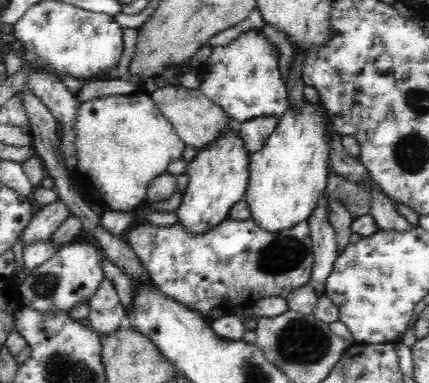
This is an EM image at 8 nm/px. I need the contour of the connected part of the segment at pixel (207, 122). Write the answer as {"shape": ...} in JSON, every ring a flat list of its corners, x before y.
{"shape":[[182,85,164,86,152,92,151,97,162,114,169,119,173,131,185,142,185,146,194,146,196,150,204,149,206,145,218,140,228,129,236,129,238,124,214,104,200,89,189,90]]}

